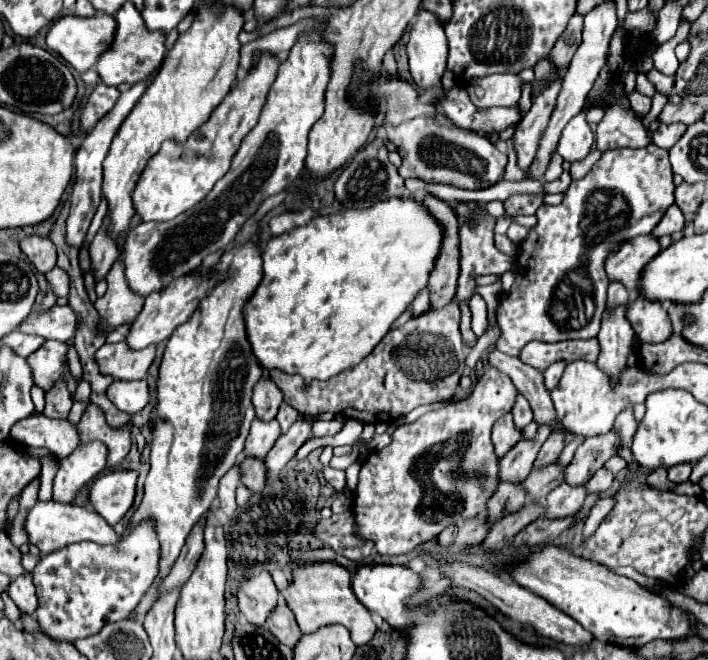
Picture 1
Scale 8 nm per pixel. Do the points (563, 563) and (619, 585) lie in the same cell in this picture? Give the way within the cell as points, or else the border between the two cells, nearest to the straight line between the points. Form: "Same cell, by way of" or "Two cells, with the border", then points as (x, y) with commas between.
Same cell, by way of (591, 574)

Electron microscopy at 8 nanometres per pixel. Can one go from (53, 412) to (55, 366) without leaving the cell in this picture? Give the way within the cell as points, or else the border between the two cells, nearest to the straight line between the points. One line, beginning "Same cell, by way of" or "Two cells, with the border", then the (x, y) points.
Two cells, with the border (46, 393), (51, 391), (51, 389), (55, 387), (57, 383), (63, 383), (65, 385), (65, 389), (69, 392), (69, 397), (72, 397), (74, 399)

